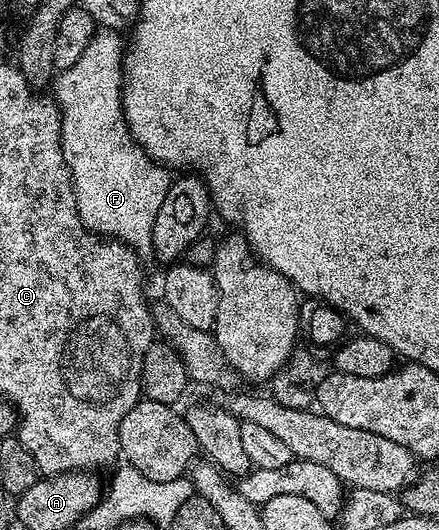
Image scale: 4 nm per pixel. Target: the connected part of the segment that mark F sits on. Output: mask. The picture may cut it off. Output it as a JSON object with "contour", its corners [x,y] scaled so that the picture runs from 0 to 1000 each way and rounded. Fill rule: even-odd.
{"contour":[[[228,49],[203,77],[194,100],[166,115],[157,130],[123,143],[121,185],[139,221],[139,274],[153,313],[162,319],[162,347],[171,353],[171,377],[189,426],[228,447],[271,451],[317,479],[319,491],[353,489],[349,470],[349,417],[358,417],[358,394],[376,379],[376,364],[390,353],[392,325],[369,308],[339,298],[326,275],[298,257],[280,219],[280,108],[285,74],[253,51]]]}

